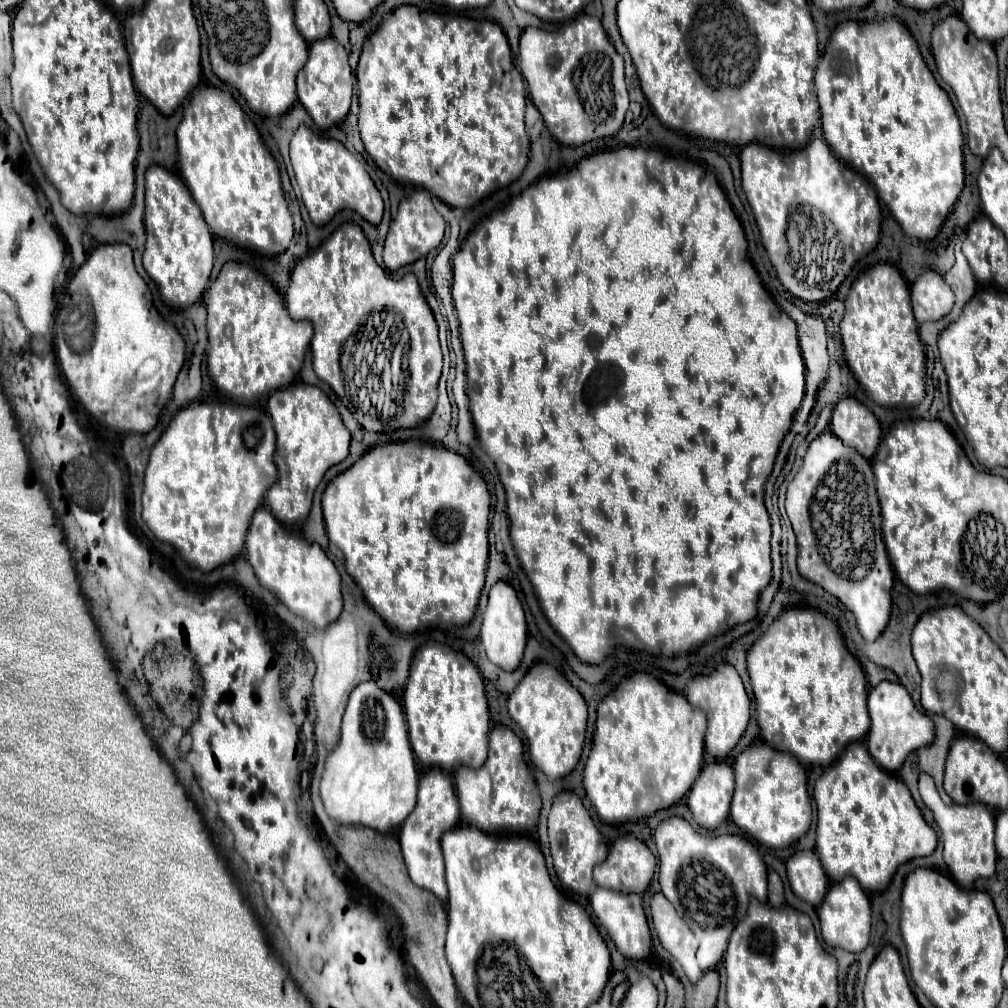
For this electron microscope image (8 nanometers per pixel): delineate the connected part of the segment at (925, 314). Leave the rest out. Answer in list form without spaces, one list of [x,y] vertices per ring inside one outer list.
[[[924,271],[912,283],[912,309],[918,323],[938,321],[950,313],[954,293],[936,271]]]

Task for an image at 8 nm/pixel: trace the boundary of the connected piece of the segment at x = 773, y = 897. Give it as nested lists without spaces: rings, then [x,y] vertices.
[[[774,869],[768,871],[768,903],[774,905],[774,907],[782,907],[784,905],[782,879],[780,879],[780,875]]]

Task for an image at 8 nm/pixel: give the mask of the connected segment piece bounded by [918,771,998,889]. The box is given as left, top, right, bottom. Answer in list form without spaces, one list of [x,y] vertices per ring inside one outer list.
[[[920,771],[920,783],[918,783],[920,795],[924,803],[932,809],[934,819],[942,831],[942,843],[944,843],[944,861],[954,877],[954,881],[962,889],[972,889],[972,883],[980,877],[988,879],[996,871],[996,847],[994,847],[994,815],[988,807],[982,803],[972,805],[946,805],[934,785],[934,779]]]

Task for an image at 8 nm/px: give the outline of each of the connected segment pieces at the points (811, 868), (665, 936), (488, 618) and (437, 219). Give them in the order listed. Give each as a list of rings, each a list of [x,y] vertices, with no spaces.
[[[796,851],[788,861],[788,879],[792,891],[806,903],[818,907],[826,895],[826,873],[816,851]]]
[[[662,893],[652,895],[650,913],[652,913],[654,929],[656,929],[656,935],[658,935],[660,943],[664,945],[666,951],[670,951],[678,959],[678,963],[682,965],[688,979],[692,983],[696,983],[700,979],[702,971],[700,971],[700,967],[696,963],[698,941],[696,941],[694,933],[678,917],[676,909],[672,907],[672,903]]]
[[[498,581],[490,595],[488,595],[488,605],[486,605],[486,613],[484,613],[484,621],[482,621],[482,631],[480,631],[480,641],[486,649],[488,659],[506,669],[512,671],[520,665],[520,659],[524,655],[524,647],[526,647],[526,617],[524,617],[524,607],[514,591],[514,587],[508,581]]]
[[[414,189],[406,199],[402,199],[396,217],[390,223],[390,231],[384,243],[384,265],[392,271],[426,257],[432,249],[436,249],[446,233],[446,221],[440,217],[432,203],[432,193],[426,189]]]

